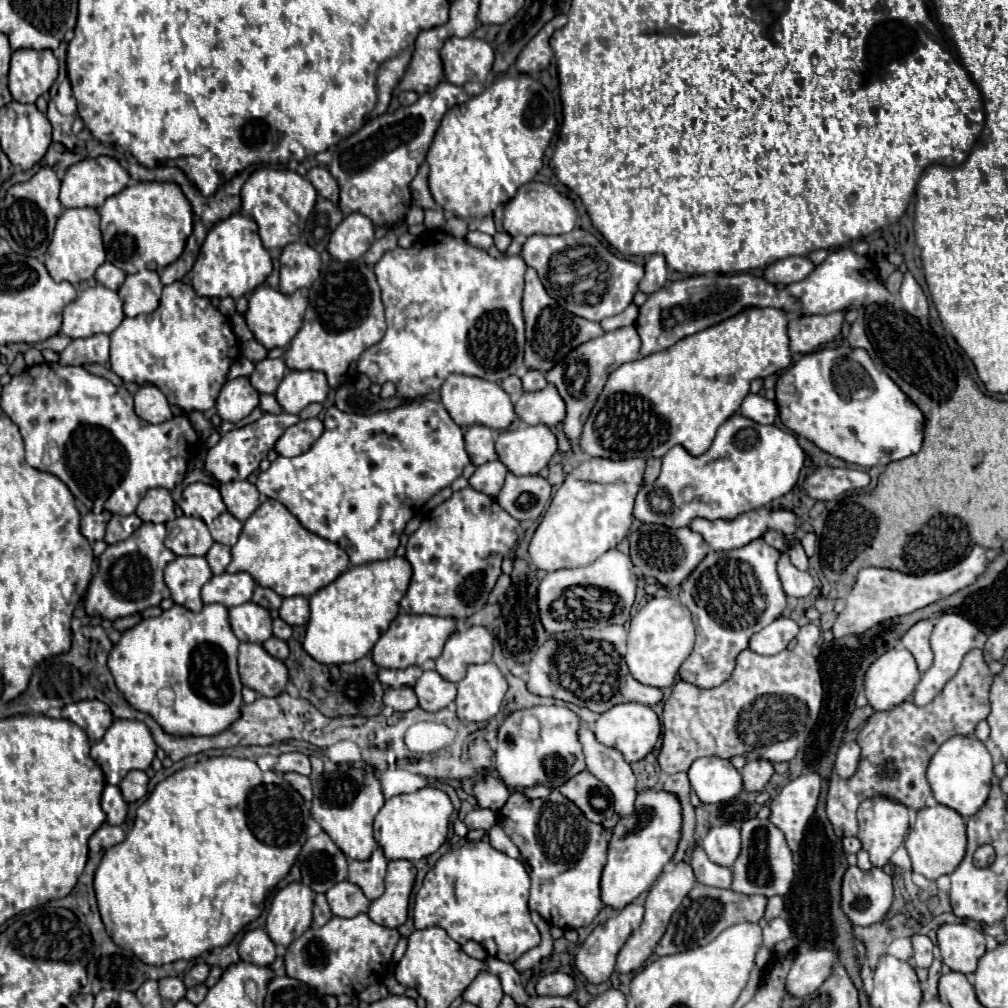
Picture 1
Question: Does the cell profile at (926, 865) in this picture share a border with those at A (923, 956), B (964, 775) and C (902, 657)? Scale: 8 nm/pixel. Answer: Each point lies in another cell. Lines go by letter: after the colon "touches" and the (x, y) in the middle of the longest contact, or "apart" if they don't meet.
A: apart
B: touches (950, 807)
C: apart

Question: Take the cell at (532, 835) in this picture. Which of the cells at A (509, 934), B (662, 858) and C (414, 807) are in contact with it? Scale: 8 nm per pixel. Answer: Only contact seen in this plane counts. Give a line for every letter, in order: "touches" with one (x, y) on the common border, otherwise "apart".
A: touches (528, 892)
B: touches (602, 870)
C: apart

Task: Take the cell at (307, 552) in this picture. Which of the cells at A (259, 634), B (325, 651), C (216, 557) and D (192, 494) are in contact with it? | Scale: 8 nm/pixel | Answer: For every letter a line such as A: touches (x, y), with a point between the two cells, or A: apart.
A: apart
B: touches (330, 582)
C: touches (230, 558)
D: apart

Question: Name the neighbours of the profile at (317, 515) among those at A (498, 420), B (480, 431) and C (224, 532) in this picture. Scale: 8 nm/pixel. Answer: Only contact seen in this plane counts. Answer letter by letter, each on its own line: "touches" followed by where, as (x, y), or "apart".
A: touches (450, 415)
B: touches (465, 446)
C: apart

